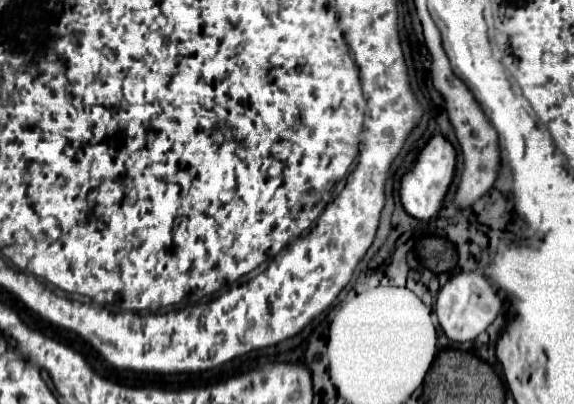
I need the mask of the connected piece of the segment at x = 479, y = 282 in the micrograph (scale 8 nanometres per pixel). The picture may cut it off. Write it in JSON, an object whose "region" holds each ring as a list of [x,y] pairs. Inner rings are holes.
{"region":[[[481,273],[455,275],[439,291],[439,297],[435,303],[435,313],[437,313],[439,325],[443,327],[443,333],[457,343],[467,343],[477,339],[483,331],[487,331],[487,327],[495,321],[501,309],[503,309],[503,301],[499,299],[495,289],[487,283],[487,279]]]}

